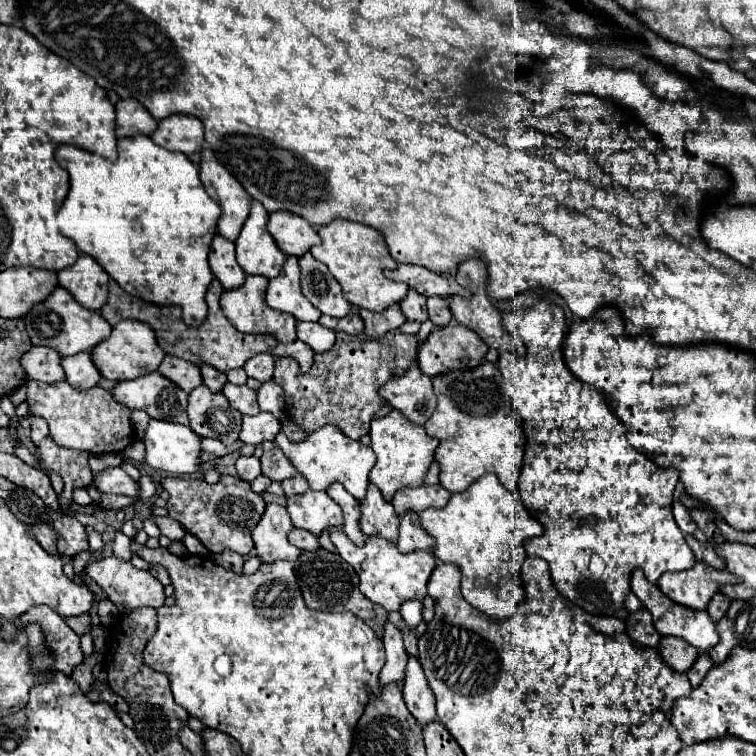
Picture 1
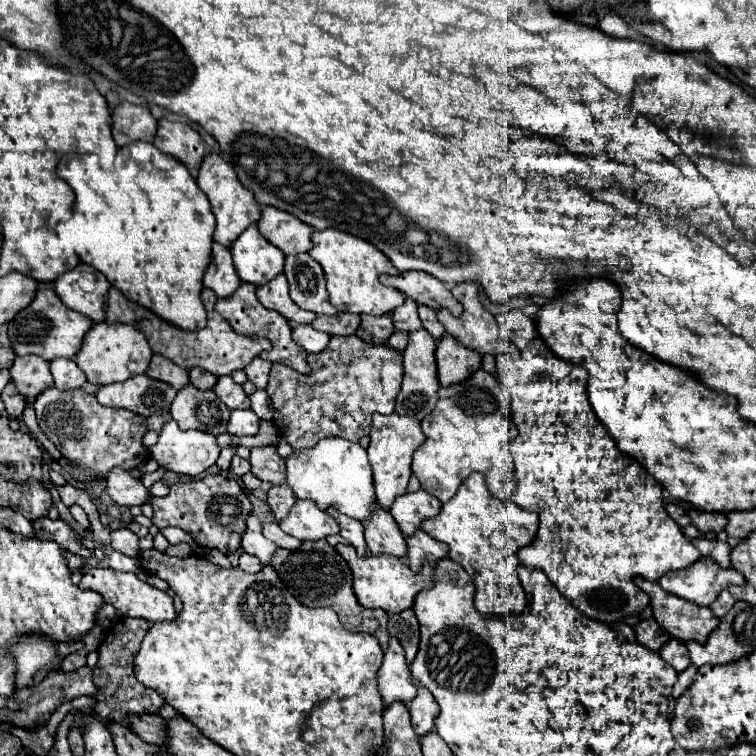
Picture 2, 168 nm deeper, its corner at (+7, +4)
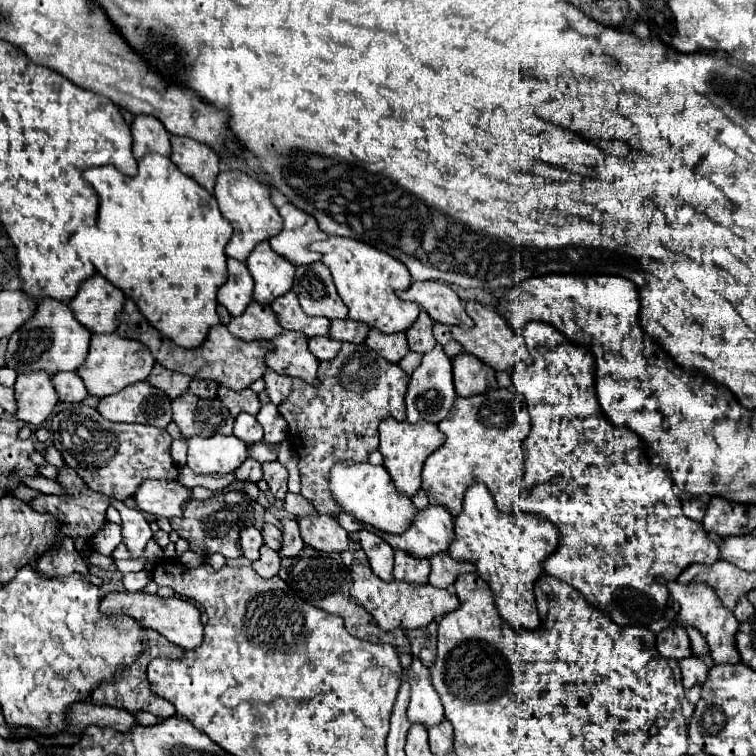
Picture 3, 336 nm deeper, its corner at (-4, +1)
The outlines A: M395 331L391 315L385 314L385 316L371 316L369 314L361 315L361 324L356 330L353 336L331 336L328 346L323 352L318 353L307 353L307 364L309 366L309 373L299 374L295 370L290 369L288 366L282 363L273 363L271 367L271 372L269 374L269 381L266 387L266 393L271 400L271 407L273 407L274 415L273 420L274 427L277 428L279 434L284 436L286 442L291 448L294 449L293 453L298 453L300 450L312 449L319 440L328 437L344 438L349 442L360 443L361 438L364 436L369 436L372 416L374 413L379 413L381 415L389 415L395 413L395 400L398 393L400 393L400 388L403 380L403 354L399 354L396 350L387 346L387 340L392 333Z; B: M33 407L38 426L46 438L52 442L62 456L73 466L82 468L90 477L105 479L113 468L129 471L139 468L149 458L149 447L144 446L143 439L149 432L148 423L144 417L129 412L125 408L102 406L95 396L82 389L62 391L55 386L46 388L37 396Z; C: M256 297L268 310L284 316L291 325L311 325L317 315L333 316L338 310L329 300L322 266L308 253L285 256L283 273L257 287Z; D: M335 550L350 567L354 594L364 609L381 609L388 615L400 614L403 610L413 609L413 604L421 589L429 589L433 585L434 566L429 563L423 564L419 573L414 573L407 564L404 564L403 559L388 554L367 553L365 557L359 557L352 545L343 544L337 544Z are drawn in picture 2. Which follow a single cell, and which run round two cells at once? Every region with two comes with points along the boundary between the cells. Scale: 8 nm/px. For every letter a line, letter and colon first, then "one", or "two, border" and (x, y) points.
A: two, border (354, 335), (357, 335), (367, 343), (386, 344)
B: one
C: two, border (283, 273), (288, 285), (289, 297), (303, 309), (314, 311), (317, 314)
D: one

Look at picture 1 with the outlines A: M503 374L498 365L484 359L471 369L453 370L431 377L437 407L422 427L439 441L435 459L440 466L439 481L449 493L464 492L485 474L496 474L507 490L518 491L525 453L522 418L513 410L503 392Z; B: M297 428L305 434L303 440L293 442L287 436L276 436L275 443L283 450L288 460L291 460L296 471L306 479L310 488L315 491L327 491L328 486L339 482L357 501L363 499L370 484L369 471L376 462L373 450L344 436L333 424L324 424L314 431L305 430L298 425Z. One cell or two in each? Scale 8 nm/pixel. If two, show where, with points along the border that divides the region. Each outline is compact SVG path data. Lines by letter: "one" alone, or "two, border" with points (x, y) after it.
A: one
B: one

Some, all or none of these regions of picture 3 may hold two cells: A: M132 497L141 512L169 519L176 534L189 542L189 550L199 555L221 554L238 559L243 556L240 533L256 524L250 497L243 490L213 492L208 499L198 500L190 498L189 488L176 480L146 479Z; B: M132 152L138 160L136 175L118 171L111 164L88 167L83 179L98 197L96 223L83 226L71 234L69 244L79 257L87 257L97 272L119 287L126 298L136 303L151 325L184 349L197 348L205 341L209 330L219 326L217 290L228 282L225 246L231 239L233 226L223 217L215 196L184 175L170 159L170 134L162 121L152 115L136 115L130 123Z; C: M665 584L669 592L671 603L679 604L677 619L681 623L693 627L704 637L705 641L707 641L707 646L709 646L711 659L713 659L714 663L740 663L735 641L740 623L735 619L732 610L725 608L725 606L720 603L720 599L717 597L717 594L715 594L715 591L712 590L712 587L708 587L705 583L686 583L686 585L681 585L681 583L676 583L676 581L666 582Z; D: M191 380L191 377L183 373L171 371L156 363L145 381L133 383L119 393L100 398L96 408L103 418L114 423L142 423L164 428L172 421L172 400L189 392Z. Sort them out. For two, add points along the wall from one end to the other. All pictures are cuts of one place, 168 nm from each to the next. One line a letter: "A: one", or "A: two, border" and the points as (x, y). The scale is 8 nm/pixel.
A: two, border (190, 498), (182, 506), (181, 514), (169, 519)
B: two, border (169, 156), (158, 152), (148, 152), (138, 160)
C: one
D: two, border (146, 379), (150, 384), (162, 390), (172, 399)

